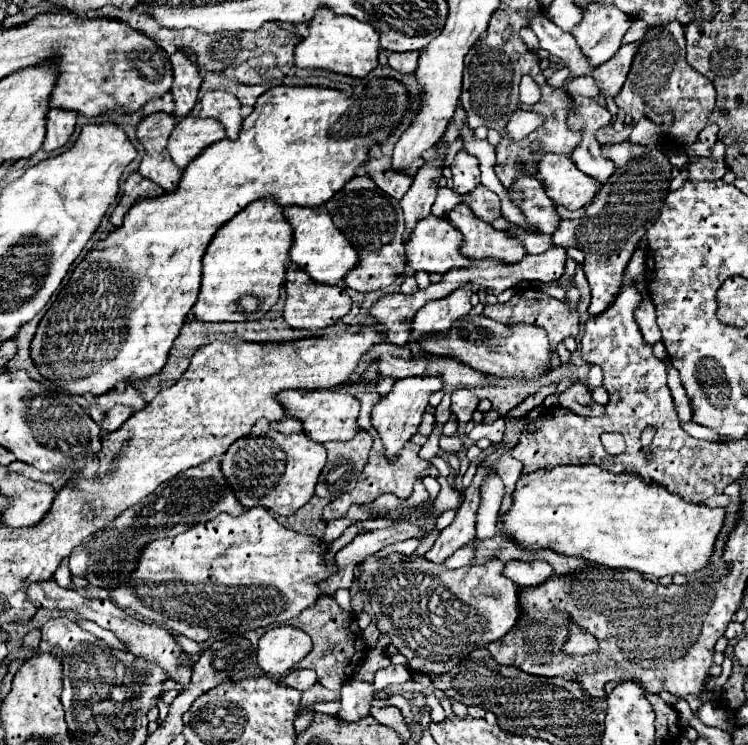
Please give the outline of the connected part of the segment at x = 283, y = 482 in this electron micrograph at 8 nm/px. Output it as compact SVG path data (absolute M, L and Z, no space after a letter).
M288 416L286 420L280 420L280 422L270 422L266 418L260 418L248 436L236 440L236 444L232 444L226 450L226 454L220 456L220 462L222 462L222 472L228 484L232 486L234 494L246 508L264 506L268 510L274 510L276 514L292 516L298 508L302 508L314 496L314 486L326 464L326 446L308 438L306 432L302 430L300 420L296 418Z

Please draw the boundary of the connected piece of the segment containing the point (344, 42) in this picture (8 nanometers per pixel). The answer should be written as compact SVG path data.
M318 8L308 22L308 36L296 44L294 64L300 68L326 68L332 72L364 78L378 64L378 32L352 16L336 16L330 8Z

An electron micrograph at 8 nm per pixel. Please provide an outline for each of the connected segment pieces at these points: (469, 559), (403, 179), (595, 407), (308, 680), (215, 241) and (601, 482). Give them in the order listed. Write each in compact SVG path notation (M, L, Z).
M470 542L470 544L462 546L460 550L456 550L456 552L454 552L454 556L450 556L450 558L444 562L444 566L448 566L448 568L468 566L468 564L472 564L472 562L474 562L474 556L476 556L476 548L474 548L474 544Z
M382 156L380 160L368 160L368 164L364 164L364 170L368 172L368 176L390 196L394 198L402 198L412 185L412 178L405 172L394 172L392 168L388 168L390 158Z
M574 384L566 392L558 396L560 406L572 408L576 414L581 416L600 416L604 413L604 406L592 402L591 393L584 384Z
M294 670L284 678L286 686L296 690L308 690L316 682L316 672L312 670Z
M256 200L228 220L212 238L202 260L202 284L194 304L194 316L202 322L244 322L260 320L278 302L292 228L282 216L282 208L272 200Z
M596 464L558 466L554 470L526 474L516 482L512 500L512 508L500 518L504 520L508 536L522 548L550 548L566 556L582 556L600 566L634 570L652 578L662 578L666 574L694 574L706 568L726 520L726 508L686 502L682 496L662 488L662 484L646 482L638 472L612 474Z

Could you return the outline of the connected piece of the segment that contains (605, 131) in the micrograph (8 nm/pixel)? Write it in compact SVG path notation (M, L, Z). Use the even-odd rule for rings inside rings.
M609 124L597 132L596 139L600 142L600 144L621 143L628 139L631 131L632 130L630 128L626 128L624 131L616 132Z

